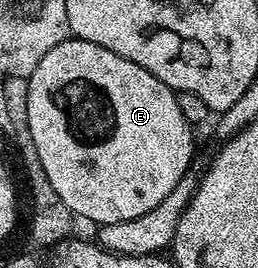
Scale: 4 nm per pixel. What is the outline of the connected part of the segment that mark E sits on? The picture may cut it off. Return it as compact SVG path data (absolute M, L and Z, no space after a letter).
M68 39L53 47L38 63L29 83L29 135L41 159L53 191L65 199L76 218L95 221L96 226L121 223L125 219L137 219L152 207L157 207L177 183L181 175L192 168L191 156L195 153L193 126L181 115L177 107L175 90L170 89L157 75L149 75L145 67L137 67L97 43Z

